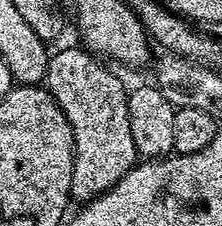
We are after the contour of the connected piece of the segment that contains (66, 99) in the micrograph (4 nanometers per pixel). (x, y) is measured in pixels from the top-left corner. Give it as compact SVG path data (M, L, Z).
M85 48L78 49L62 49L59 53L56 51L50 53L50 61L46 64L46 79L44 87L52 95L52 99L56 99L56 103L60 107L60 111L64 111L64 115L68 119L68 123L72 127L72 135L74 136L74 170L72 171L72 187L70 188L71 198L78 203L89 203L95 197L99 197L102 193L107 193L119 179L122 178L136 164L136 154L134 144L132 143L132 127L128 127L128 107L126 106L126 98L128 96L127 86L122 86L122 81L109 69L109 64L101 65L99 58L95 54L87 51Z

